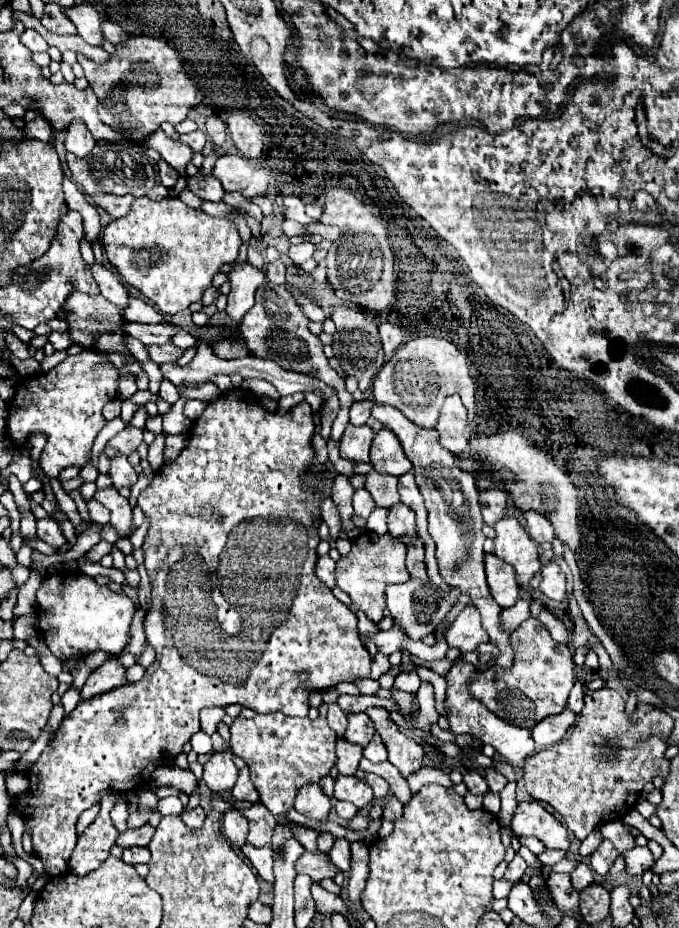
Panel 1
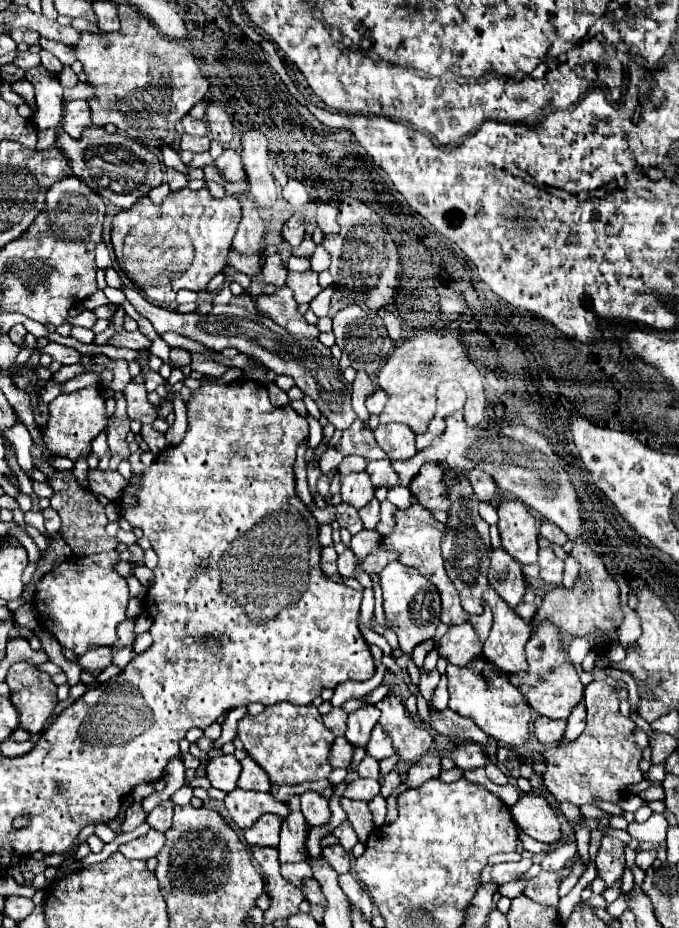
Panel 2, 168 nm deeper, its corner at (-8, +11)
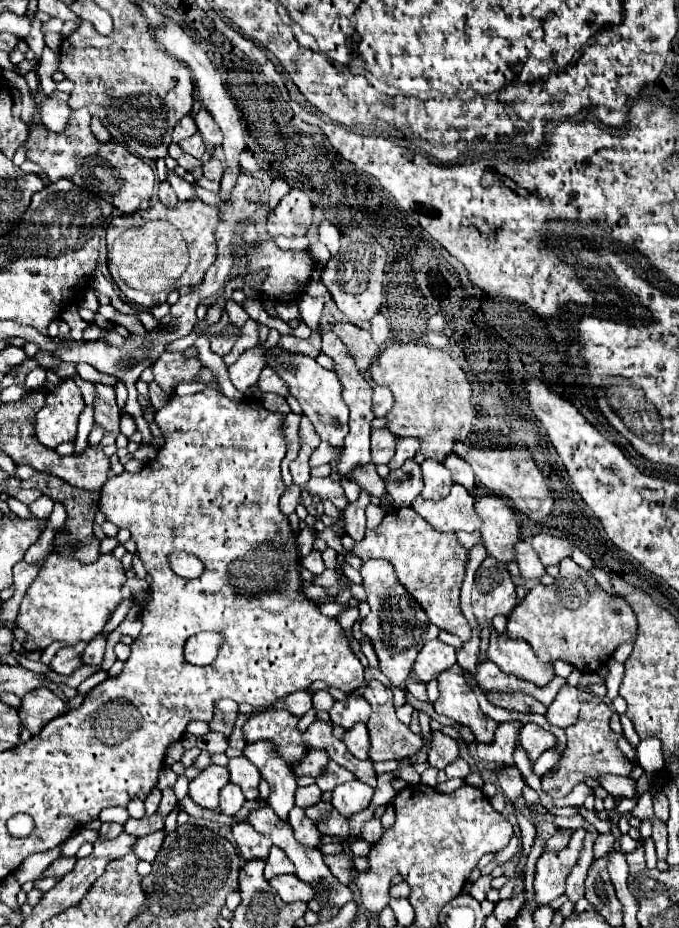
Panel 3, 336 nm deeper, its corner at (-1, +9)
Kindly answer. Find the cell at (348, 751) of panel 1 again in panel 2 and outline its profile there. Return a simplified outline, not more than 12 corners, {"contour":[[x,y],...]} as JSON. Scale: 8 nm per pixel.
{"contour":[[336,737],[330,763],[334,769],[348,769],[354,745],[346,737]]}

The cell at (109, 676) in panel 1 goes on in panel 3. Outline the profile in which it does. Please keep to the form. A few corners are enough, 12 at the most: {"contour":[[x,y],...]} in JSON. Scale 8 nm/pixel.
{"contour":[[85,643],[63,647],[49,667],[59,675],[71,675],[81,667],[79,653]]}

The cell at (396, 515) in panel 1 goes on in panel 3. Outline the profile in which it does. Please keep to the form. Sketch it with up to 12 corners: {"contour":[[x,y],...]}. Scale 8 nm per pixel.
{"contour":[[373,463],[355,467],[347,479],[369,495],[383,497],[385,483]]}

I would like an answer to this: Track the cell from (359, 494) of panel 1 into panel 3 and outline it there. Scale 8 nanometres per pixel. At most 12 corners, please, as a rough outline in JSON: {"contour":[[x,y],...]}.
{"contour":[[311,477],[305,491],[329,499],[339,511],[347,507],[343,487],[333,479]]}

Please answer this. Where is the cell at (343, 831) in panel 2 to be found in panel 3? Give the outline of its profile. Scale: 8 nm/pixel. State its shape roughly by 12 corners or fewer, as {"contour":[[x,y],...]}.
{"contour":[[331,803],[305,809],[321,835],[337,835],[347,843],[347,819]]}

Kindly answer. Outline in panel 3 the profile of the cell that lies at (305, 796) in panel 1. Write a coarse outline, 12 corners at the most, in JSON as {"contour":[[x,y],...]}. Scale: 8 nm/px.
{"contour":[[299,807],[289,813],[295,839],[321,849],[321,833]]}

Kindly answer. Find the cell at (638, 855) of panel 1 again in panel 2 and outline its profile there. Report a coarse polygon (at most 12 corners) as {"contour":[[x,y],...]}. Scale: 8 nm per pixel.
{"contour":[[656,851],[636,853],[636,865],[644,871],[654,863]]}

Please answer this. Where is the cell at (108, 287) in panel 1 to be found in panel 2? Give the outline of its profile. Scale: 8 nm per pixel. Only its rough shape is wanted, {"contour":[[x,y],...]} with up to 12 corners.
{"contour":[[126,299],[154,325],[214,351],[236,347],[316,401],[336,429],[352,385],[318,339],[296,339],[236,305],[184,315]]}

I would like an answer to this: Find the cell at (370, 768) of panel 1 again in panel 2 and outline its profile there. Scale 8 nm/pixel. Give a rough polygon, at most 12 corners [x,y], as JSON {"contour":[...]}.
{"contour":[[374,705],[350,713],[346,739],[366,749],[380,713]]}

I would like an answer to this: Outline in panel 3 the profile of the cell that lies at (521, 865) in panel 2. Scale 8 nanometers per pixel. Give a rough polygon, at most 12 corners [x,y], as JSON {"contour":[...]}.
{"contour":[[483,875],[471,885],[469,895],[483,901],[491,889],[491,877]]}

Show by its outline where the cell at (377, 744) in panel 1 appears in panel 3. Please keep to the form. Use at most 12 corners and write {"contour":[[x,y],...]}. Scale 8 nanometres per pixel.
{"contour":[[365,723],[343,733],[345,747],[367,759],[369,733]]}

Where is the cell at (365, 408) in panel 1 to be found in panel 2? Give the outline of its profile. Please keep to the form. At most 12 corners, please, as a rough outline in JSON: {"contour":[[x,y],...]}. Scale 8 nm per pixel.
{"contour":[[382,389],[368,397],[370,413],[383,411],[388,395]]}

